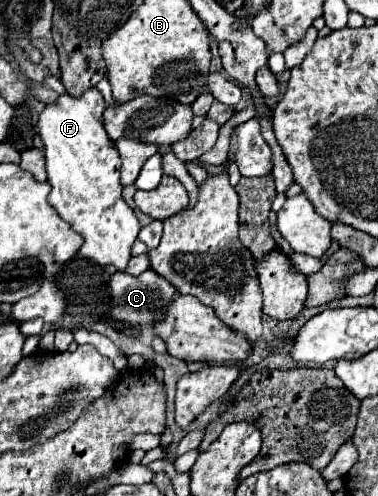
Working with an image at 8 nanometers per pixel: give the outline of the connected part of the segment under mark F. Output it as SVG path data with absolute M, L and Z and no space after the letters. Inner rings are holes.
M89 89L79 99L65 93L39 115L39 135L45 143L47 177L53 187L49 203L71 229L83 235L85 243L79 249L79 255L97 265L115 265L119 271L125 271L127 261L131 259L131 245L137 239L141 225L133 209L121 197L121 159L111 147L109 135L101 123L105 107L97 89Z

